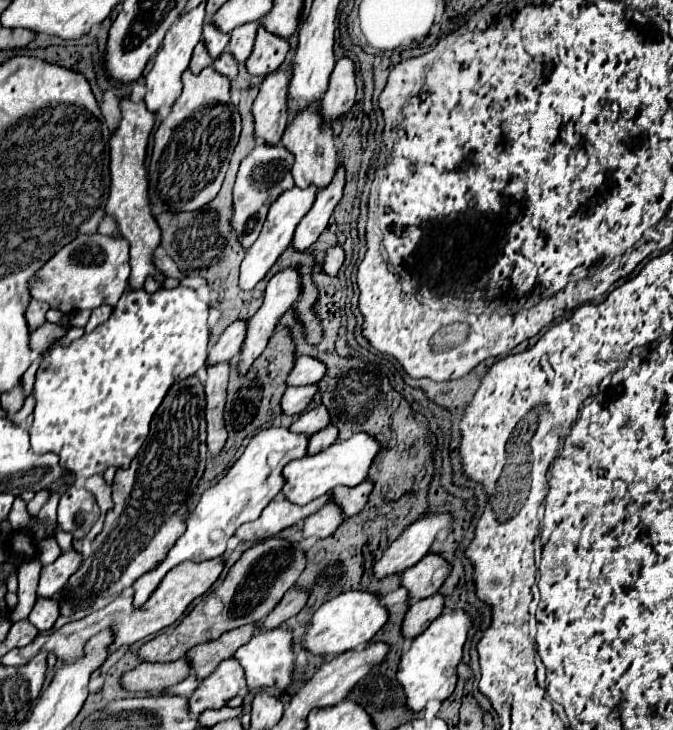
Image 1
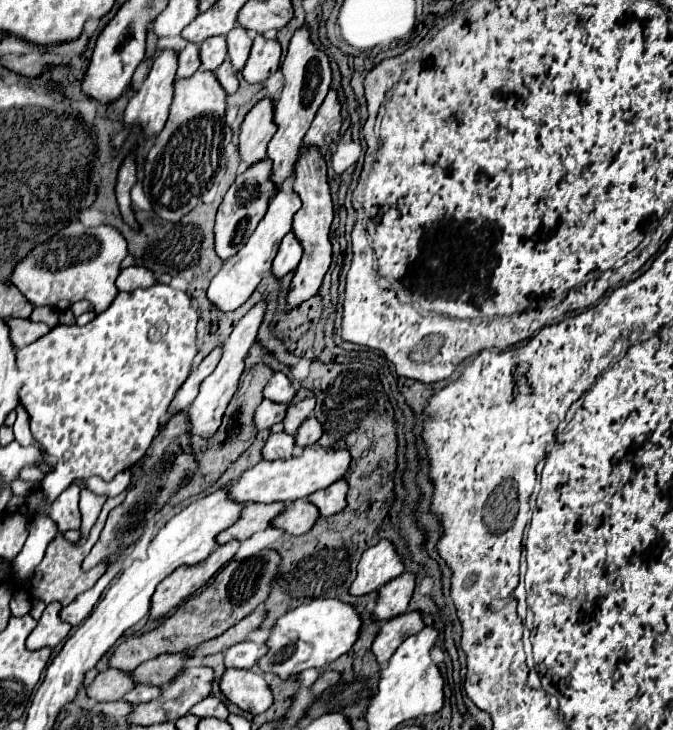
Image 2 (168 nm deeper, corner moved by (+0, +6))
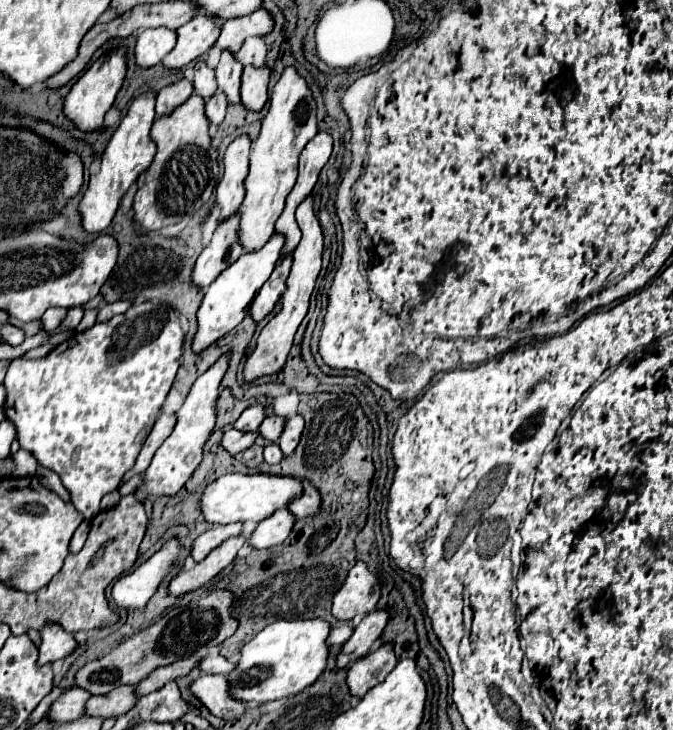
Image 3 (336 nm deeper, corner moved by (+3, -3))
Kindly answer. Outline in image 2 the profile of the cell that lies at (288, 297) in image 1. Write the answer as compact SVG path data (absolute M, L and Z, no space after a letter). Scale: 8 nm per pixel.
M260 300L240 322L238 326L234 328L234 332L228 336L228 340L224 342L224 354L216 366L216 370L200 384L200 394L196 396L196 400L190 404L188 408L188 416L190 416L190 424L192 424L192 434L198 434L198 436L212 436L216 430L218 430L218 424L222 420L222 414L226 410L226 404L230 402L230 398L234 396L236 388L238 388L238 380L244 372L244 360L252 348L252 344L256 342L256 336L258 336L258 330L262 326L262 320L264 320L264 314L266 314L266 308L268 308L268 302L266 300Z

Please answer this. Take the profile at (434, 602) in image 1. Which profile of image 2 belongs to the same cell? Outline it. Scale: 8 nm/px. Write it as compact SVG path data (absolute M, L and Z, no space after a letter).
M418 610L404 612L402 616L396 616L394 620L382 622L380 632L378 632L376 640L374 640L374 648L372 648L378 662L384 666L392 658L396 648L408 636L420 632L422 628L424 628L424 620L422 620L422 612L418 612Z

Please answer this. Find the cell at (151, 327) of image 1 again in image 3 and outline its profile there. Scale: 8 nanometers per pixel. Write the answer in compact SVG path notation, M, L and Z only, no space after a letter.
M141 303L141 305L131 305L125 313L121 315L115 315L111 317L107 323L97 323L93 325L91 329L83 331L83 333L75 333L73 337L69 337L67 341L63 341L59 347L55 347L47 357L43 359L15 359L11 361L9 369L7 369L7 375L5 375L5 389L7 389L7 401L5 401L5 417L15 425L17 429L17 439L21 443L21 449L29 451L39 465L43 465L45 469L51 469L59 475L63 487L69 491L69 497L71 497L71 503L75 505L75 509L87 519L91 521L99 511L99 503L101 503L101 497L111 493L113 489L119 487L123 475L133 467L135 463L135 457L139 453L139 449L143 447L143 441L147 439L147 433L151 431L151 425L155 423L155 417L159 415L159 409L173 385L173 379L177 375L177 369L179 369L179 359L181 359L181 353L183 353L183 337L185 337L185 331L181 327L181 321L177 317L177 313L163 305L163 303Z

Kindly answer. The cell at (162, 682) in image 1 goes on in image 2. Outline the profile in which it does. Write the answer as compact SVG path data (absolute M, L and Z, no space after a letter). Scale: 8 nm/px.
M108 668L106 672L100 672L96 680L88 686L88 696L98 702L120 700L134 686L136 684L134 680L130 680L130 672L116 672L114 668Z

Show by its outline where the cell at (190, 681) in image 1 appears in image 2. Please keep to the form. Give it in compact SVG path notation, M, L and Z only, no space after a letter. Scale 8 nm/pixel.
M138 684L134 690L130 690L124 700L130 700L134 704L140 704L140 702L148 702L152 698L158 698L162 692L160 686L152 686L152 684Z

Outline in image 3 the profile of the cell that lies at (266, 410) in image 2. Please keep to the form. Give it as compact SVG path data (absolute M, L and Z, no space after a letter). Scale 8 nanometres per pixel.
M227 427L223 431L223 439L221 439L221 447L227 449L227 453L235 455L235 453L241 453L245 451L247 447L253 445L253 441L259 437L259 433L243 433L243 431L237 431L233 427Z

